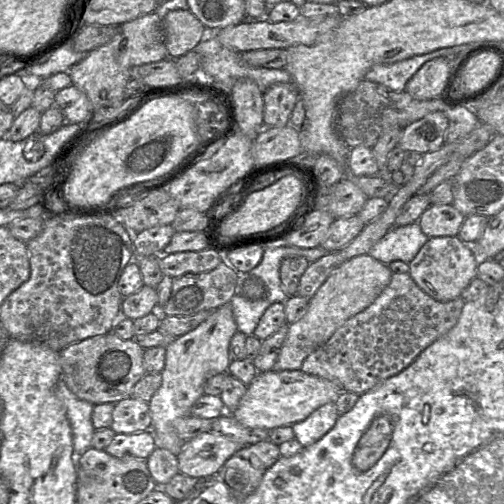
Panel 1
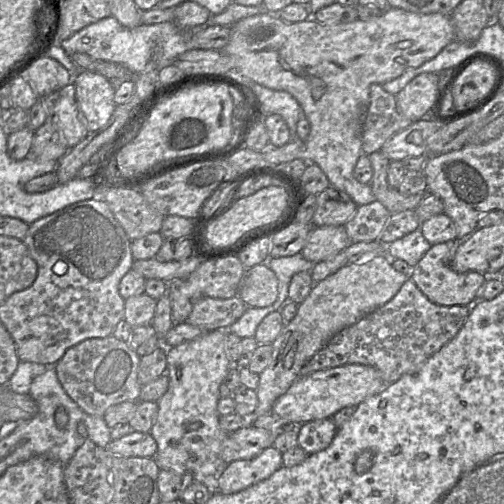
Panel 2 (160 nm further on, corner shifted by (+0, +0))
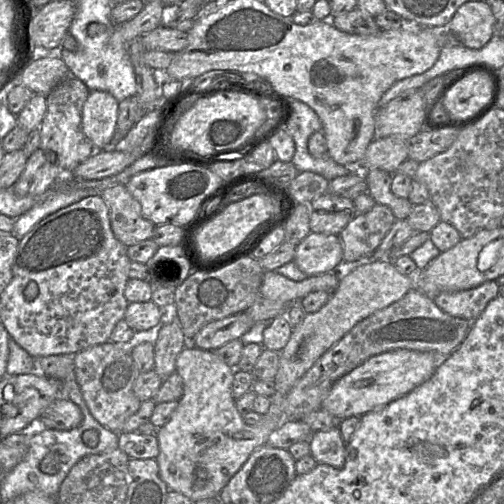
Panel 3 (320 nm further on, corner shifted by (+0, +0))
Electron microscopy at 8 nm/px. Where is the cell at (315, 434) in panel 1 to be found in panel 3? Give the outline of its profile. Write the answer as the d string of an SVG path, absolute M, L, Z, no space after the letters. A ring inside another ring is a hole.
M339 428L313 432L309 439L310 455L320 464L343 467L346 459L346 443Z

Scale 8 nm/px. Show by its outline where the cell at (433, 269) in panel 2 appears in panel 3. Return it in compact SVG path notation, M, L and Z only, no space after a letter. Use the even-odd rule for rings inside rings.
M488 280L472 289L441 292L433 301L447 314L473 322L485 310L488 303L499 296L499 290L500 284L496 280Z

